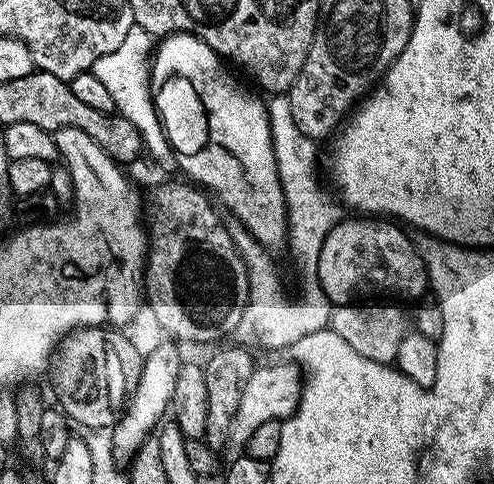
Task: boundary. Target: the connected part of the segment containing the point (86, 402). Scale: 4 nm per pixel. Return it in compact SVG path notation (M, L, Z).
M76 328L66 336L52 358L49 380L56 404L72 424L111 429L137 387L144 363L144 352L116 328Z

